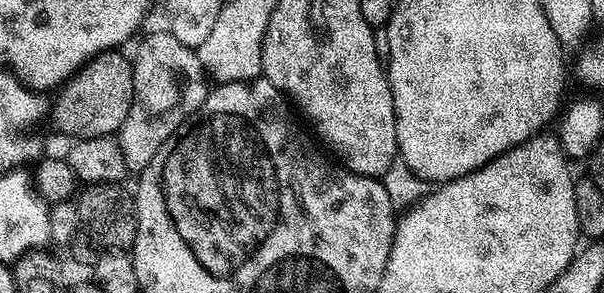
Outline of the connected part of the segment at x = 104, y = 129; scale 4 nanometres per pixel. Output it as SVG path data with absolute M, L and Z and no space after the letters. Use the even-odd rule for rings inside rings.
M120 50L99 52L63 82L59 89L60 97L54 100L50 108L50 120L56 123L58 131L65 132L76 140L119 133L134 102L132 60L124 57L122 53Z

